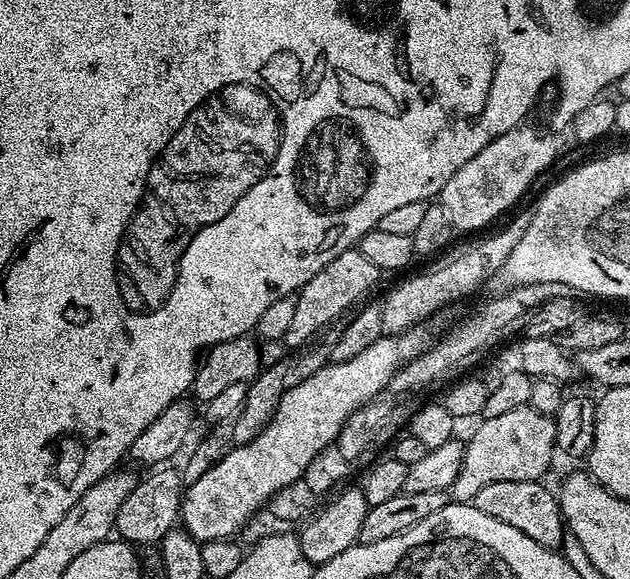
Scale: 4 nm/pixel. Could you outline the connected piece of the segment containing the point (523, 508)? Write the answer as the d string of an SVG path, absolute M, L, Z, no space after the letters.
M496 480L496 484L484 484L484 488L476 492L472 505L488 516L496 516L496 520L504 520L504 524L512 524L512 528L524 532L524 536L532 536L536 544L553 550L561 547L568 527L562 517L562 509L558 506L555 491L542 485L541 481Z

